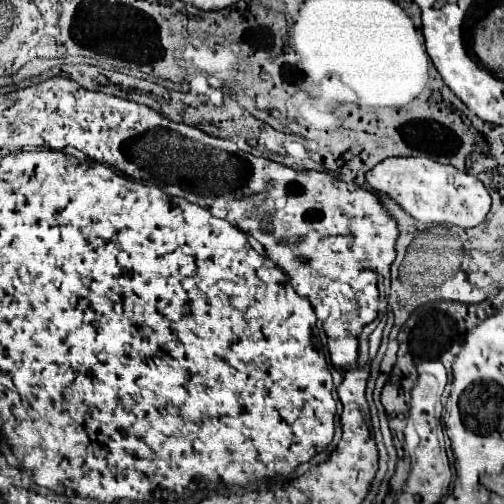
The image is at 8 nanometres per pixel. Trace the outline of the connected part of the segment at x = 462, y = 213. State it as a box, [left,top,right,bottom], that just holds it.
[367,158,491,228]

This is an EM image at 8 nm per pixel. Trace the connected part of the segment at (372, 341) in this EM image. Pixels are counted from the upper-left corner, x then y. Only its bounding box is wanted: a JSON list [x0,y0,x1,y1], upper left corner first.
[367,326,384,358]

